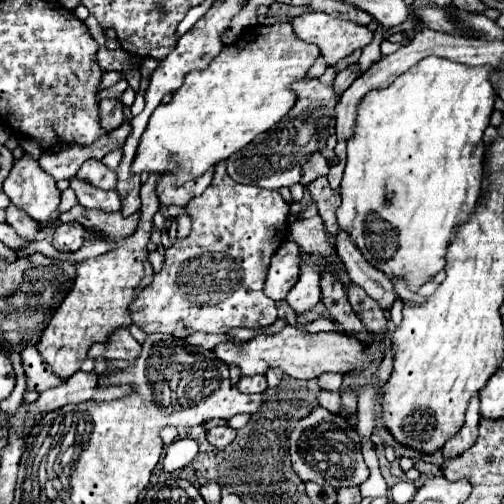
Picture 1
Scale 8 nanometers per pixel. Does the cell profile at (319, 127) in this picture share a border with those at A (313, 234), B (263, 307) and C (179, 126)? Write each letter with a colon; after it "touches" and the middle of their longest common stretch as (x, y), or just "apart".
A: apart
B: touches (245, 184)
C: touches (289, 109)

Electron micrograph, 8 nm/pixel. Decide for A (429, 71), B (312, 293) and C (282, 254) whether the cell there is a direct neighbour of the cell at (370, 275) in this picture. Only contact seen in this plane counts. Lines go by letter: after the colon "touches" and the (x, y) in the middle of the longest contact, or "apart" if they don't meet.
A: touches (362, 254)
B: apart
C: apart

